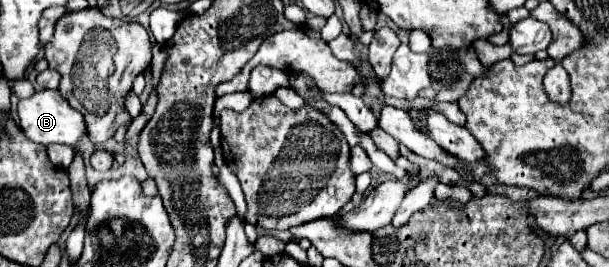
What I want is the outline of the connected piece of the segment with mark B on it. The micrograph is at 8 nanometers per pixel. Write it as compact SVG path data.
M39 90L29 98L19 100L19 128L21 132L31 138L35 144L41 146L51 146L51 144L69 144L75 146L85 134L85 122L83 122L83 114L73 110L69 106L69 102L59 94L59 90Z

